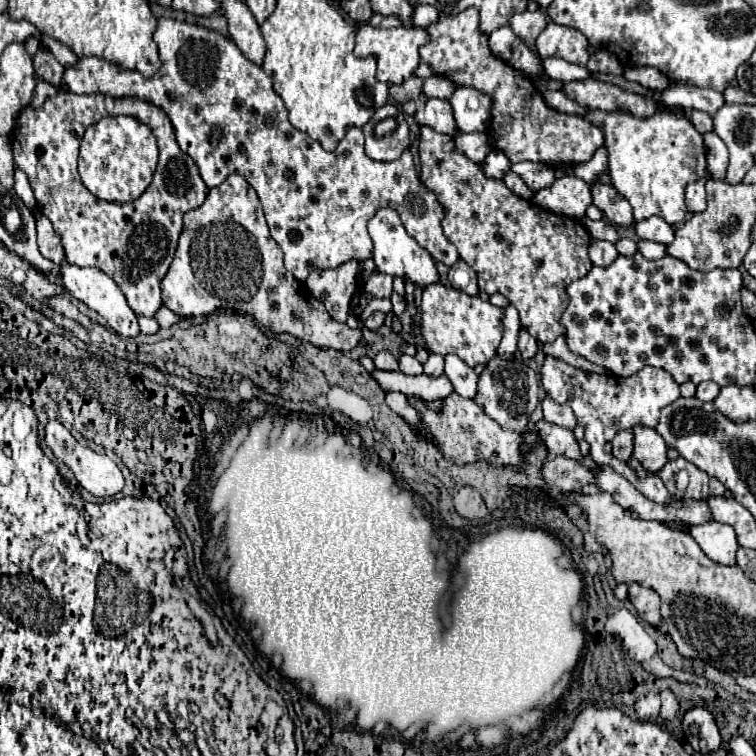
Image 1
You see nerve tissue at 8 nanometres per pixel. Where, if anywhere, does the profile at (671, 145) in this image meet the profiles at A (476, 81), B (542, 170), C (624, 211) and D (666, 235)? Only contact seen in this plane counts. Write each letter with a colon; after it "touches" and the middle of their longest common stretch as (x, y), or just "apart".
A: touches (598, 127)
B: apart
C: touches (626, 199)
D: touches (661, 218)

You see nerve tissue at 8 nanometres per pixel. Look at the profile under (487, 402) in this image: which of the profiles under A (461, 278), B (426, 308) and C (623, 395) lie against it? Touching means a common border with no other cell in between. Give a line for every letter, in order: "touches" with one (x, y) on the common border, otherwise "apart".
A: apart
B: touches (490, 358)
C: touches (539, 381)

